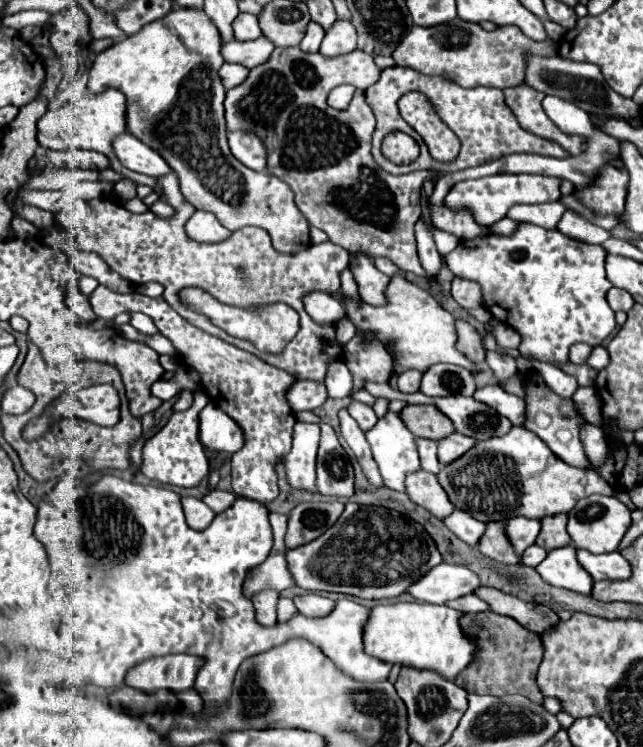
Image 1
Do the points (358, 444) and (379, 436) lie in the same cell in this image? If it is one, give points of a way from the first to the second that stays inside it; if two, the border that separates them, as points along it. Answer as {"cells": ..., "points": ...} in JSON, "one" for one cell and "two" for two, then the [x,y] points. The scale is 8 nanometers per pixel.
{"cells":"two","points":[[366,433],[367,442],[370,444],[373,458],[377,463],[380,475],[383,477],[386,487]]}

